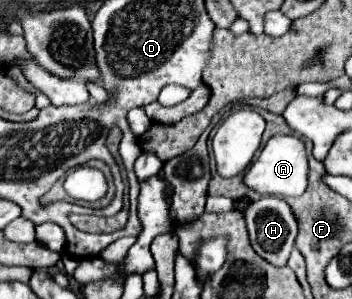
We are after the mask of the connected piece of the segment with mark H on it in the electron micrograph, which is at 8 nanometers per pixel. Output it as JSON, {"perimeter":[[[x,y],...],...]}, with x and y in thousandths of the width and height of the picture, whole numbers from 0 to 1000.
{"perimeter":[[[744,659],[739,672],[722,672],[705,692],[693,692],[693,739],[699,739],[710,819],[722,826],[722,839],[773,886],[790,886],[790,893],[813,886],[818,853],[835,833],[835,799],[847,773],[841,739],[830,726],[830,699],[813,686],[813,672],[790,659]]]}

